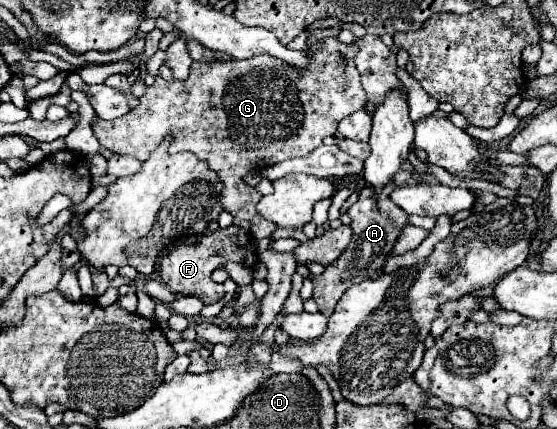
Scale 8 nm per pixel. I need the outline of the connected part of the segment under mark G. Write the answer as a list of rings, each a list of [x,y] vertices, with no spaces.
[[[327,37],[323,41],[319,41],[315,47],[309,49],[309,57],[311,57],[311,63],[305,71],[297,71],[293,67],[289,67],[287,63],[281,63],[281,59],[275,59],[271,55],[257,55],[257,57],[251,57],[251,59],[245,59],[245,61],[227,61],[227,63],[219,63],[219,61],[213,61],[213,63],[193,63],[190,68],[189,77],[185,81],[165,81],[161,77],[155,77],[155,83],[145,87],[145,93],[143,93],[143,119],[131,119],[131,129],[135,129],[137,135],[95,135],[99,139],[99,143],[109,149],[111,153],[115,155],[131,155],[139,161],[145,161],[149,157],[149,153],[163,141],[165,135],[173,135],[175,141],[171,143],[169,151],[171,153],[177,153],[177,151],[193,151],[199,159],[205,159],[209,163],[209,167],[221,177],[225,189],[221,193],[221,203],[223,203],[223,209],[229,211],[235,219],[253,219],[255,215],[259,215],[257,211],[257,203],[262,195],[258,193],[254,188],[249,187],[243,183],[243,175],[247,175],[249,171],[259,171],[263,167],[269,167],[273,163],[279,163],[279,161],[285,161],[285,159],[291,159],[291,157],[303,157],[307,153],[311,153],[315,147],[321,145],[321,139],[327,137],[327,135],[335,135],[337,131],[337,125],[343,117],[351,115],[353,111],[359,111],[365,107],[367,103],[367,95],[361,87],[361,81],[359,81],[359,73],[353,65],[353,57],[355,57],[355,49],[345,45],[345,43],[339,43],[335,37]]]

